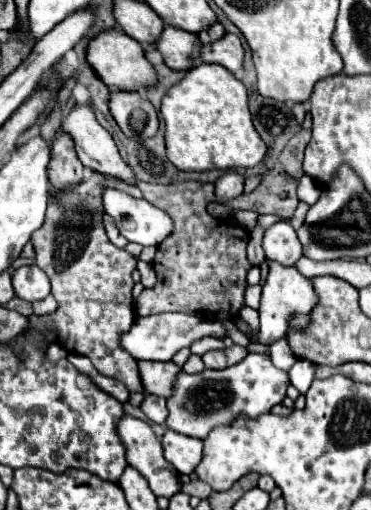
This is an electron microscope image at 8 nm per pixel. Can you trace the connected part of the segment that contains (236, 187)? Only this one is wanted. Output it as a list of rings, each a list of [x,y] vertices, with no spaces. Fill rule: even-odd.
[[[226,172],[224,176],[220,176],[216,180],[214,186],[216,186],[216,190],[214,190],[216,200],[218,202],[228,202],[228,200],[232,200],[232,198],[242,194],[244,178],[240,174],[236,174],[236,172]]]

